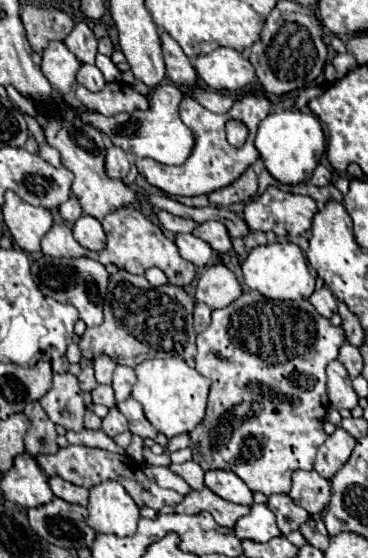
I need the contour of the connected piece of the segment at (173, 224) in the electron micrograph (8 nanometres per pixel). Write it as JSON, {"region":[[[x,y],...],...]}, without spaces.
{"region":[[[156,212],[156,218],[158,218],[158,222],[166,228],[166,230],[170,230],[172,234],[180,234],[180,232],[192,232],[192,228],[196,226],[192,220],[184,220],[184,218],[178,218],[178,216],[172,216],[172,214],[168,214],[168,212]]]}

